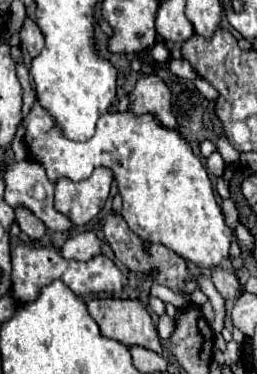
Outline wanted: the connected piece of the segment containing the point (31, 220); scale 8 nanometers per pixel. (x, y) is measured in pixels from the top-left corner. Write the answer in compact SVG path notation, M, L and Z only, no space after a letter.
M26 208L16 210L16 220L18 220L22 232L26 232L32 240L40 240L46 234L46 226L34 214L30 214Z

